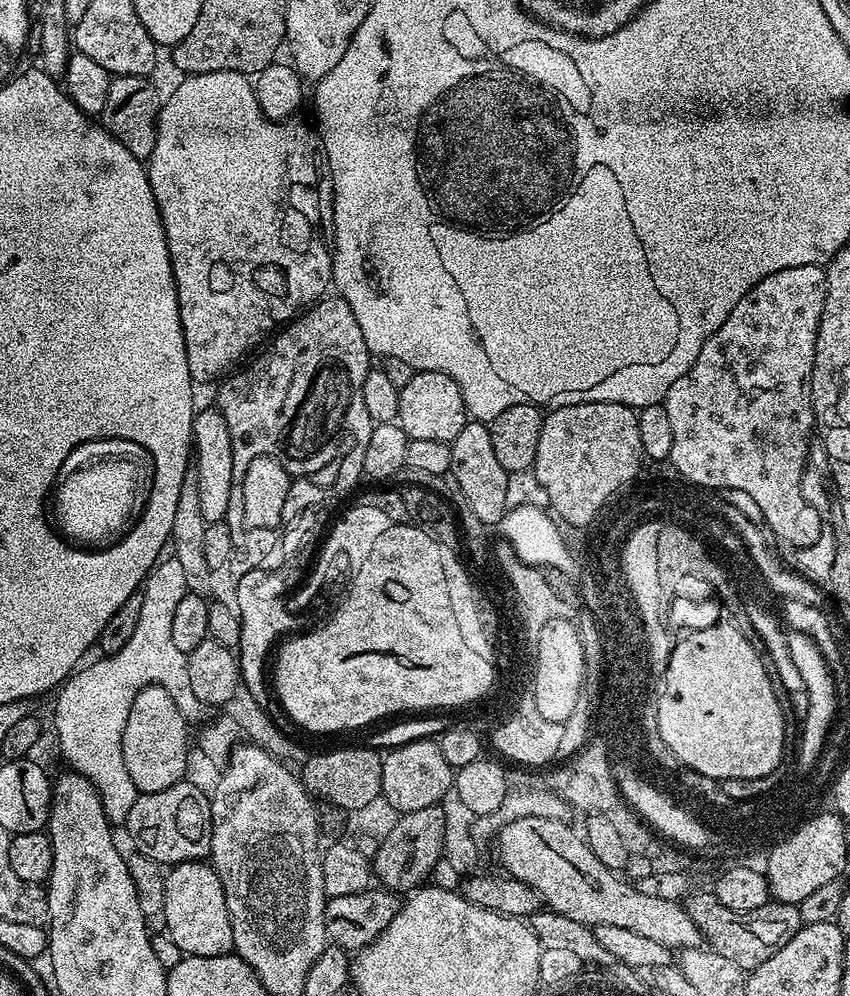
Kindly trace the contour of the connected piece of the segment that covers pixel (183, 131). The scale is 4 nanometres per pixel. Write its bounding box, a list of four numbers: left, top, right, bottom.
[146,72,332,385]

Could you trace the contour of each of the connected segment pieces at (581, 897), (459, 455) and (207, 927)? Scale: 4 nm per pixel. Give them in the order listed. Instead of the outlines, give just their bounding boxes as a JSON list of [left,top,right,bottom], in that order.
[[495,814,702,950],[451,422,509,526],[166,860,233,956]]

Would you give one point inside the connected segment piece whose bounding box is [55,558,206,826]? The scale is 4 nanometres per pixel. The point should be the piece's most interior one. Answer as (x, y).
(92, 705)

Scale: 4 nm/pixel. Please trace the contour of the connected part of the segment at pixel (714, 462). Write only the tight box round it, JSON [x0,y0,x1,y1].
[663,264,828,550]

